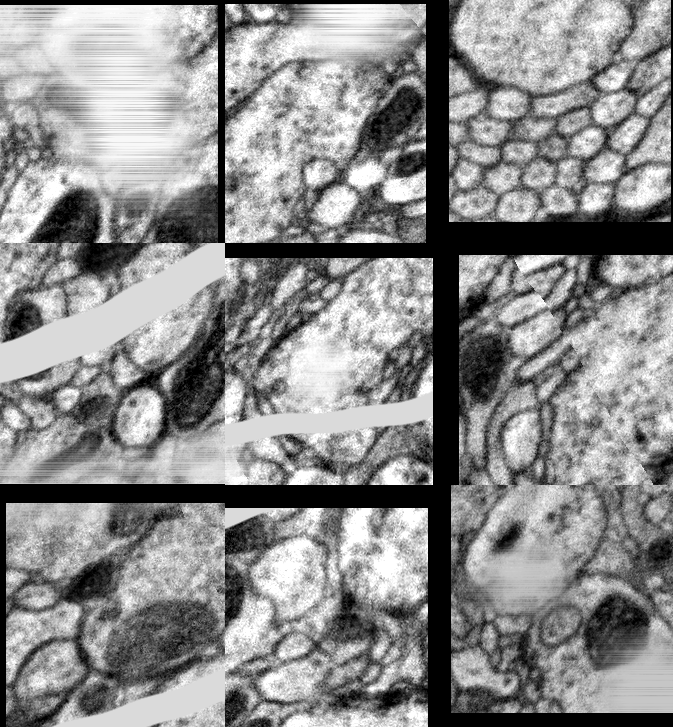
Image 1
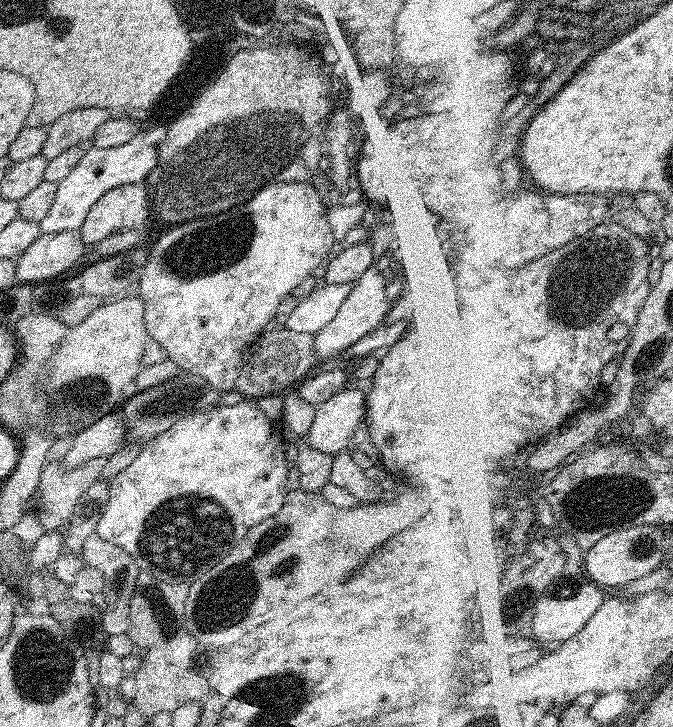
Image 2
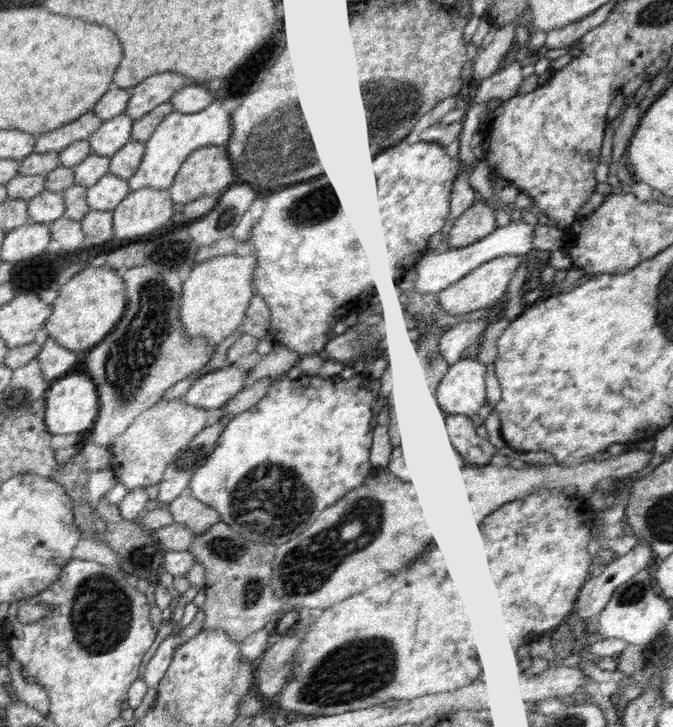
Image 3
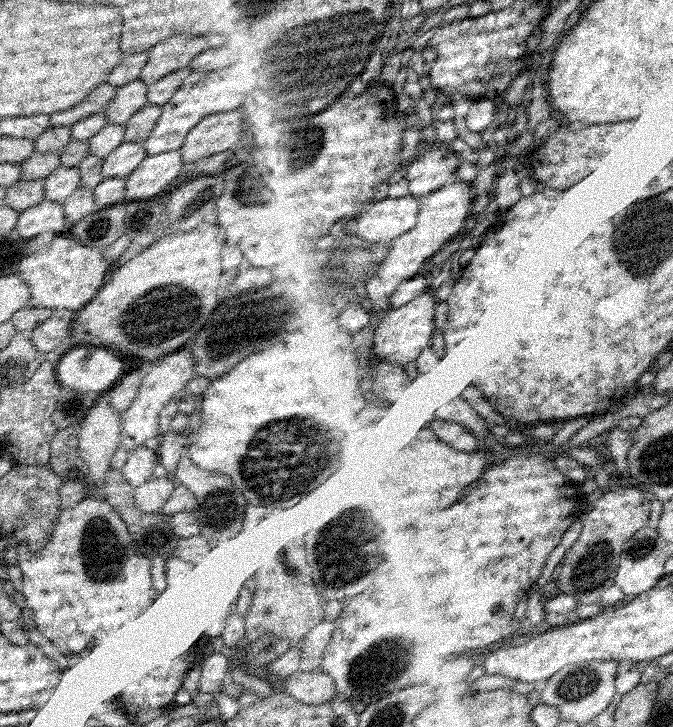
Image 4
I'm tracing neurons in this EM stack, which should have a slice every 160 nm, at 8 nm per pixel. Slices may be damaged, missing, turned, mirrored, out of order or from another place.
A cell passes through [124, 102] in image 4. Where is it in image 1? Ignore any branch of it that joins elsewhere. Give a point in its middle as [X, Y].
[613, 109]

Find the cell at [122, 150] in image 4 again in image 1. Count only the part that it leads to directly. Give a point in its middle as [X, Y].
[607, 166]

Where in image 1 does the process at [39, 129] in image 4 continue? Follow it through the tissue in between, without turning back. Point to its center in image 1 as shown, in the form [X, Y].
[505, 104]

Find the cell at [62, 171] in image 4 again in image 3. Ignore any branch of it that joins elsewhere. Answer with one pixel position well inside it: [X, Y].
[47, 206]

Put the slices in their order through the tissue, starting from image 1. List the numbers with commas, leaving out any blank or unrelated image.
1, 3, 2, 4

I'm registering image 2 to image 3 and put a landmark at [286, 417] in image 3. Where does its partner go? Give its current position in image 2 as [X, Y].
[200, 450]

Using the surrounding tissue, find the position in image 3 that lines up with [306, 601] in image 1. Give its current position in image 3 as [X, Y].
[250, 307]

